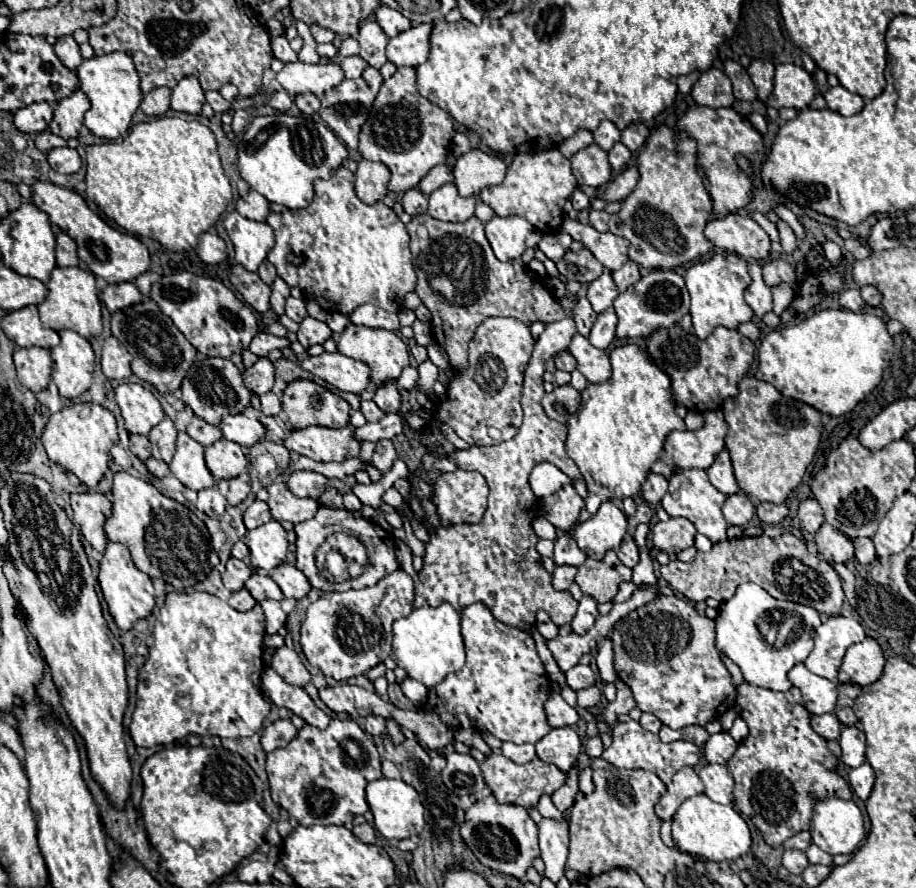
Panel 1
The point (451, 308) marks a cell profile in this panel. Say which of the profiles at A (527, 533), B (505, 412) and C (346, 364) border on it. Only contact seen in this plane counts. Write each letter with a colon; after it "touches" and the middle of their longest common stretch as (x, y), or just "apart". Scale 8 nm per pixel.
A: touches (557, 320)
B: touches (480, 324)
C: apart

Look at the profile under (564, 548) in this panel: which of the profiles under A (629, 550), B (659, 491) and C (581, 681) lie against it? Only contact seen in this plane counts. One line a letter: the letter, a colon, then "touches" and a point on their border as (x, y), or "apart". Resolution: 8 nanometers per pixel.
A: apart
B: apart
C: apart

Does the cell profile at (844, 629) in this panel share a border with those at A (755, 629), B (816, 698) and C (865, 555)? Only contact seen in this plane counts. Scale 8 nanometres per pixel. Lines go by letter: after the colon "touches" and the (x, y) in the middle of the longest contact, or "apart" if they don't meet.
A: touches (813, 640)
B: touches (818, 675)
C: apart

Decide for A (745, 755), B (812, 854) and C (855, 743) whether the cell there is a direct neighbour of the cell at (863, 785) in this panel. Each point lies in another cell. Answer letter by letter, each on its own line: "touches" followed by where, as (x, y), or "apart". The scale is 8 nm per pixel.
A: touches (850, 788)
B: apart
C: touches (858, 766)

